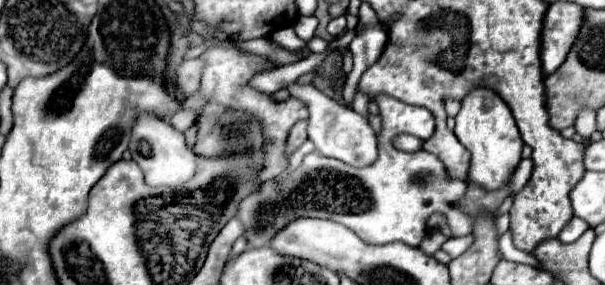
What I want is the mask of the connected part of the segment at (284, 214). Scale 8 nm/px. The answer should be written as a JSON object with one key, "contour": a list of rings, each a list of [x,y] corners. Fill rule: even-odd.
{"contour":[[[382,93],[374,95],[374,101],[380,107],[380,115],[382,115],[382,127],[378,133],[378,159],[370,167],[348,167],[346,163],[324,157],[316,151],[308,153],[304,157],[302,165],[280,185],[276,185],[274,181],[266,181],[258,193],[246,197],[240,203],[238,219],[244,225],[244,237],[248,239],[248,245],[252,245],[252,247],[268,245],[270,239],[274,237],[274,231],[282,229],[282,225],[288,225],[290,221],[300,219],[300,217],[318,217],[318,219],[330,219],[330,221],[342,223],[344,227],[352,229],[364,243],[370,243],[370,245],[386,245],[386,243],[402,241],[410,247],[418,247],[420,241],[426,237],[426,223],[432,213],[442,213],[444,217],[448,217],[448,227],[454,237],[472,233],[472,219],[466,213],[462,213],[458,207],[454,207],[454,203],[464,195],[466,183],[458,181],[458,179],[450,179],[444,163],[438,157],[434,157],[434,161],[426,161],[428,159],[426,151],[402,153],[392,147],[392,139],[400,133],[408,133],[408,135],[416,135],[416,137],[430,137],[436,129],[434,115],[424,107],[406,105],[398,99],[394,99],[390,95],[382,95]],[[422,171],[432,173],[432,179],[424,185],[414,183],[414,173],[422,173]]]}

